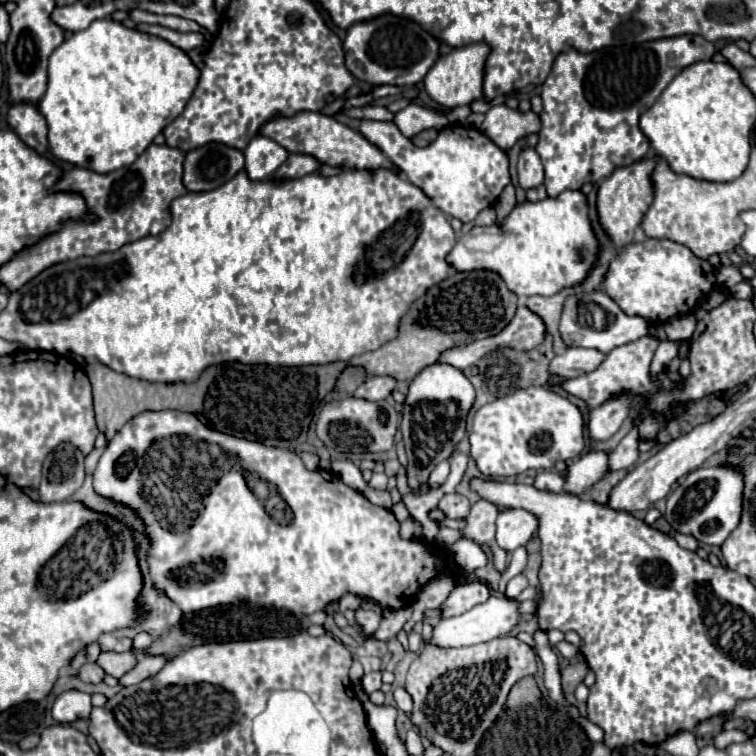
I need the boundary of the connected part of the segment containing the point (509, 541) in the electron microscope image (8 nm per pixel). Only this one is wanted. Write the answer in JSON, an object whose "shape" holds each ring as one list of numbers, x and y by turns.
{"shape":[[506,509,496,521,496,543,500,549,512,553,514,549,526,545,536,533,536,515,520,509]]}

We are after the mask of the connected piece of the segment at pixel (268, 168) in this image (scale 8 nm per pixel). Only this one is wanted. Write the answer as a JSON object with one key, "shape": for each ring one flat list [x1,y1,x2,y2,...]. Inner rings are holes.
{"shape":[[258,135,244,149,244,157,246,157,244,169,248,177,254,181,260,181,274,175,274,171,286,161,288,151,274,139]]}

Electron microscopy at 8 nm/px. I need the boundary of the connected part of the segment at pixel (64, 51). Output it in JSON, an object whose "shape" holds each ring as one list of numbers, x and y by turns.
{"shape":[[96,19,88,29,74,33,70,39,66,39,60,47,54,49,54,53,50,55,50,65,48,65,48,89,44,93,44,97,38,101,42,115,48,121,48,143,50,149,54,153,54,157,62,159,62,161,70,161,78,167,88,167,96,173,110,173,116,171,120,167,126,167,130,163,136,161,136,157,154,141,154,137,176,119,176,115,180,115,180,111,184,111,188,99,192,99,192,91,196,91,196,83,200,79,200,69,192,63,192,59,188,57,186,51,180,51,180,47,172,47,172,43,168,43,166,39,160,39,156,35,148,35,136,29,130,29,118,21,110,21,110,19]]}

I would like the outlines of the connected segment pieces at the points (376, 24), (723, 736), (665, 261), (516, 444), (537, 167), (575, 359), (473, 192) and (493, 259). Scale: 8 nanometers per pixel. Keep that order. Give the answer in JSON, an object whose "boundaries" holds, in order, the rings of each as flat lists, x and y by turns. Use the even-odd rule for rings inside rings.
{"boundaries":[[[386,13,354,23,344,39,344,57,350,73,372,85,416,85,440,57,440,39,422,29,416,21]],[[734,729,734,731,720,731,716,737,714,737,714,745,716,747,720,747,720,749,724,749,724,747,728,747,730,743,740,743,740,741,744,741,746,739,746,735,742,733,742,731,738,731,738,729]],[[648,239,644,243,630,243,624,247,620,257,610,265,610,273,602,287,624,313,642,315,652,323,662,323,674,315,692,313,700,299,712,291,714,271,704,259,696,257,680,243]],[[528,387,500,397,478,409,470,433,470,451,486,477,508,477,528,469,552,469,560,459,578,457,584,449,584,417,560,393,544,387]],[[534,147,522,149,518,157,518,181,522,189,538,187,544,181,544,167]],[[568,347,562,355,556,355,552,359,550,373,560,375,562,379,572,379,572,377,580,377,584,373,594,371,596,367,600,367,602,361,604,361,602,351,592,351,584,347]],[[362,121,360,133,374,143,410,183,420,187,438,209,458,217,462,223,472,221,482,209,494,207,502,189,510,185,508,155,476,127,444,127,439,131,436,141,428,147,412,145,412,141,406,139,394,123]],[[566,190,554,199,516,203,502,223,474,227,470,233,460,235,448,261,456,271,496,271,518,297,550,297,560,289,584,283,598,261,598,249,600,241,588,215,586,195,580,190]]]}

